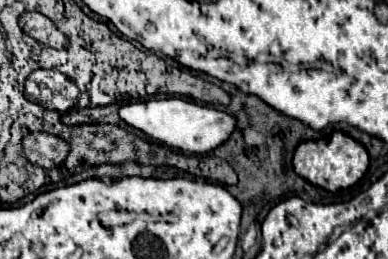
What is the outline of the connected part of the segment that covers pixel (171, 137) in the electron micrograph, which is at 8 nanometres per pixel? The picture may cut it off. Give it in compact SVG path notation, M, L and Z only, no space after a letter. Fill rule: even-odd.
M162 98L162 100L126 104L120 108L120 118L128 126L142 130L146 136L150 136L166 146L180 148L180 150L192 152L192 154L206 154L206 152L218 148L220 144L224 144L228 140L228 136L236 128L236 120L230 114L216 110L216 108L200 106L200 104L196 104L192 100L184 100L184 98Z

